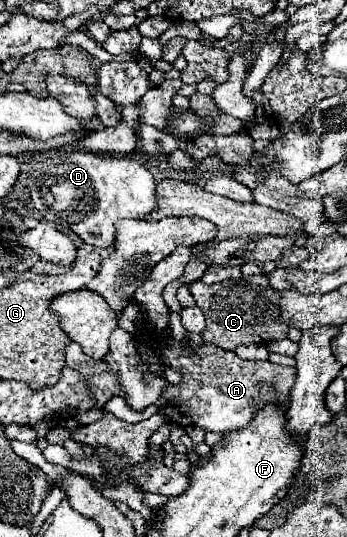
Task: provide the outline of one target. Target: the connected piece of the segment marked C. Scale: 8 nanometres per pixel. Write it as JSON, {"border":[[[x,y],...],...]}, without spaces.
{"border":[[[251,275],[239,279],[227,279],[221,283],[205,285],[203,281],[195,281],[189,285],[197,307],[203,309],[205,329],[201,337],[207,343],[213,343],[223,349],[237,349],[239,345],[265,345],[275,339],[285,339],[289,333],[289,325],[281,319],[279,297],[281,291],[269,285],[267,275]]]}

